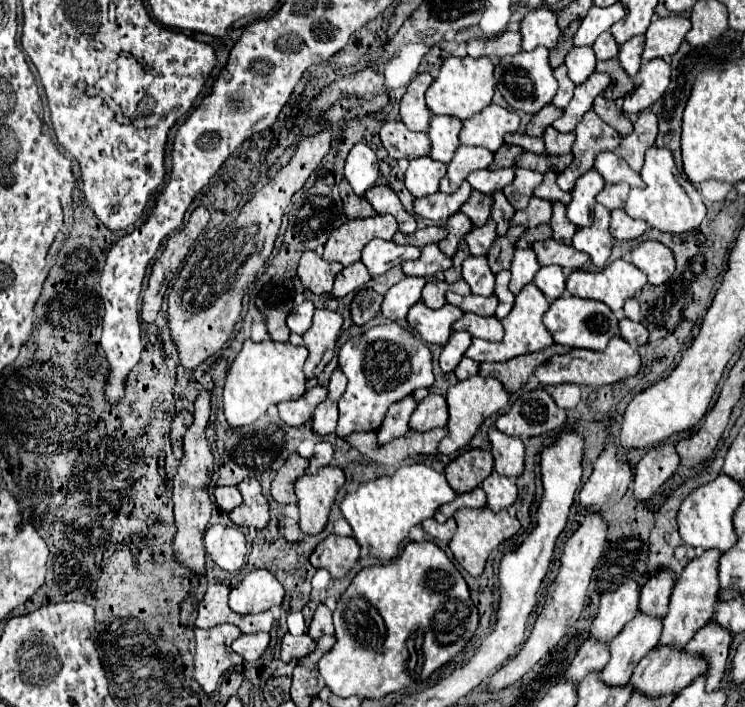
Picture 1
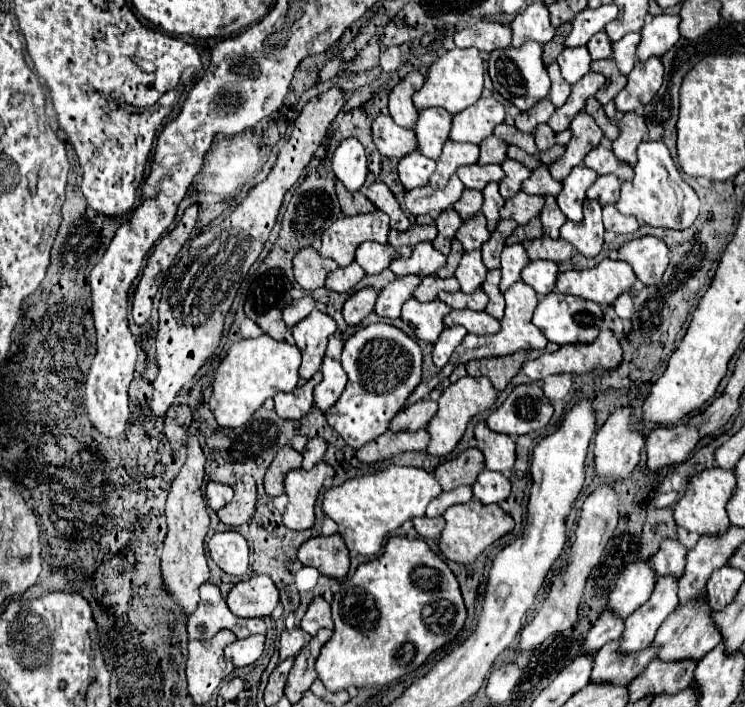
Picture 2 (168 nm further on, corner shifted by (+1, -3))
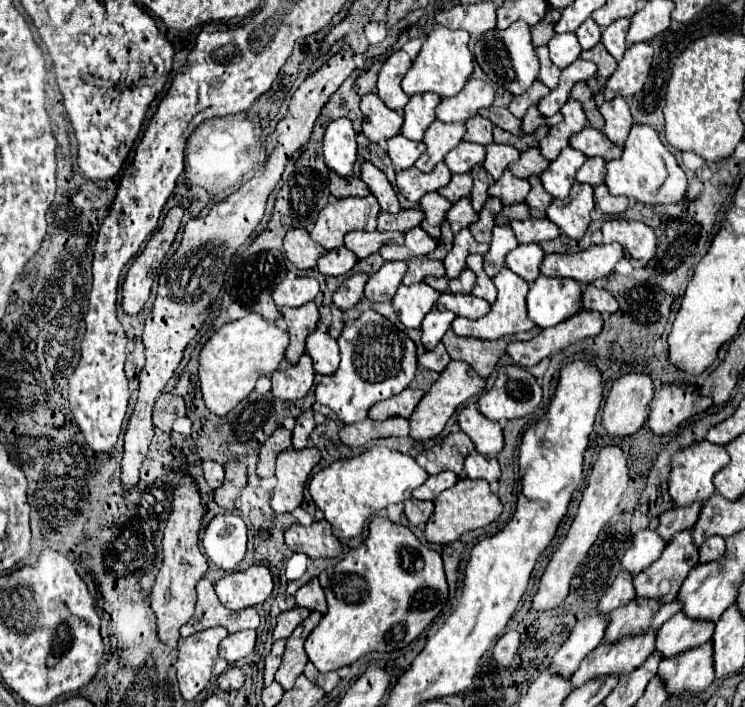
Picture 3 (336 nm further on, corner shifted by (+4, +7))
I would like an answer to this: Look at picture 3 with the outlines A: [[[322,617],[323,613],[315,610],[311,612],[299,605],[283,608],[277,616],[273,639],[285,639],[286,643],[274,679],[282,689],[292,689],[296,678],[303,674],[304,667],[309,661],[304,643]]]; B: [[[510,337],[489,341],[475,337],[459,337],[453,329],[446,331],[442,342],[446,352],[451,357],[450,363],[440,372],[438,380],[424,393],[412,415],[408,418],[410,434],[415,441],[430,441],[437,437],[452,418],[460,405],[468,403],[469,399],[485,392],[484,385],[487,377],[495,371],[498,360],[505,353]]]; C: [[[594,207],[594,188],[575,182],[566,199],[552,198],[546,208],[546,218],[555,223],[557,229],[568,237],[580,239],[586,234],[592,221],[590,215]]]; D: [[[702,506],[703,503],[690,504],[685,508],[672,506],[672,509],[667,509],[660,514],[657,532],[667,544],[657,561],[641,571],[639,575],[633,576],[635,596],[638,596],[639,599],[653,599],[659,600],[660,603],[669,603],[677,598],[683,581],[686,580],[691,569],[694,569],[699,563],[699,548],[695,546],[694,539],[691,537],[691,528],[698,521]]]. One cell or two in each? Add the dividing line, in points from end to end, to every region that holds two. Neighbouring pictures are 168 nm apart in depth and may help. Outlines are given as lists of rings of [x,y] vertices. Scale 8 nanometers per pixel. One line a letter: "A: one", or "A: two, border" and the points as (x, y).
A: two, border (311, 612), (297, 626), (286, 639)
B: two, border (451, 360), (457, 359), (466, 362), (484, 379)
C: one
D: two, border (690, 530), (684, 529), (676, 532), (669, 539), (669, 542)

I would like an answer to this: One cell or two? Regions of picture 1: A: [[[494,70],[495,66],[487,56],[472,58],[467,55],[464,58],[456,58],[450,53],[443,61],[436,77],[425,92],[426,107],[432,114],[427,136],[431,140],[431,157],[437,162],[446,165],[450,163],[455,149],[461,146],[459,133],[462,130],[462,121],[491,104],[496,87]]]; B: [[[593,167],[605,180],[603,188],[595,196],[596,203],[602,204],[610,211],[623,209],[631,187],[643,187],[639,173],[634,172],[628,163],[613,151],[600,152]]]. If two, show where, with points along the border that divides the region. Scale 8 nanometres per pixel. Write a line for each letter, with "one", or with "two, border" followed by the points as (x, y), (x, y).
A: two, border (432, 115), (446, 114), (462, 120)
B: two, border (605, 183), (625, 181), (631, 186)

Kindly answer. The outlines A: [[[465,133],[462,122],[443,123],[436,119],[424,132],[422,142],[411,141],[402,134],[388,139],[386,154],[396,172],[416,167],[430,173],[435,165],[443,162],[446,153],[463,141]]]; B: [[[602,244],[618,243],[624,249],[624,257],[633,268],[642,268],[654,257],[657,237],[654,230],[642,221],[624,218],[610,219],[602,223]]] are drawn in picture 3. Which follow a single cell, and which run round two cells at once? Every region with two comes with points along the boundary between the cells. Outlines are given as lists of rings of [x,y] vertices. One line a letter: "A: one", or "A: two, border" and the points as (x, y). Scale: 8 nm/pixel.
A: two, border (422, 142), (425, 144), (425, 151), (413, 163), (413, 166)
B: one

